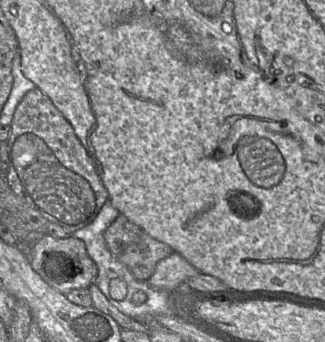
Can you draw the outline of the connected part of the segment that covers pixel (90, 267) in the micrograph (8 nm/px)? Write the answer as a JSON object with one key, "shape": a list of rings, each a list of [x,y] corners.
{"shape":[[[46,234],[26,255],[31,267],[42,279],[64,295],[74,289],[89,288],[98,274],[97,265],[89,256],[84,242],[74,236],[55,238]]]}

